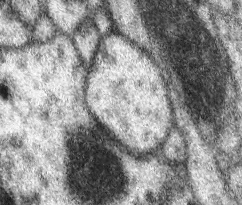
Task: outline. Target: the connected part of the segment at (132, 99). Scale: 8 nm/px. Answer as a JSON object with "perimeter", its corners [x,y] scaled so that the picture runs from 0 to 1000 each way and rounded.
{"perimeter":[[[467,146],[409,180],[401,239],[360,341],[343,493],[409,620],[496,712],[512,712],[533,751],[649,751],[686,649],[719,620],[674,341],[595,244]]]}

